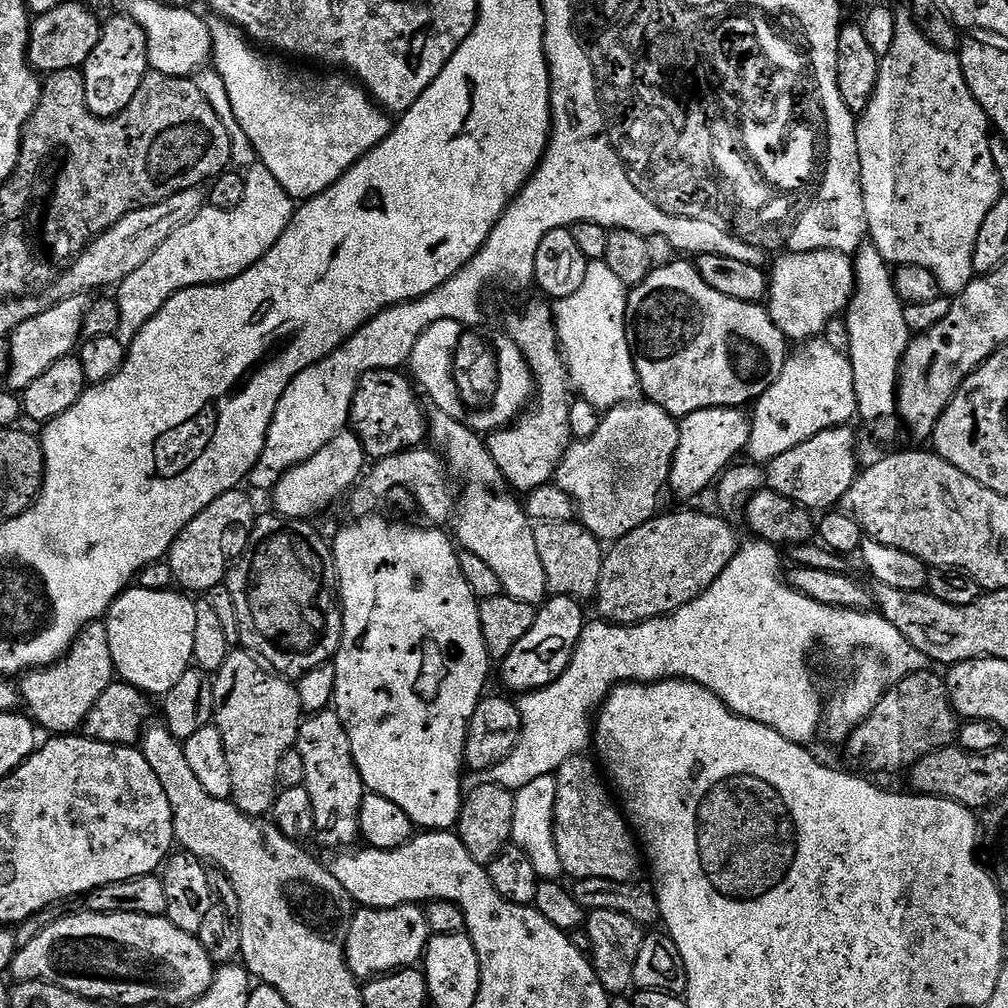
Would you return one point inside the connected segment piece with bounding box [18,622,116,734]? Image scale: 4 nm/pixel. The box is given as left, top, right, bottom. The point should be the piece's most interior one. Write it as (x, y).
(59, 697)

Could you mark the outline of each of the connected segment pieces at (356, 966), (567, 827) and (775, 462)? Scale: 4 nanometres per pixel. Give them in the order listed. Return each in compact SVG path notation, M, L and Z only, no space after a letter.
M403 904L393 908L360 908L353 915L344 953L348 969L361 982L395 972L397 968L411 968L421 963L428 947L430 933L426 914L418 904Z
M579 755L573 760L567 760L560 771L555 773L554 838L558 846L558 858L564 872L572 875L573 881L586 878L610 878L614 882L635 881L640 864L642 868L642 852L638 841L597 765L584 759L588 758Z
M852 426L822 430L809 441L788 450L766 464L766 484L786 498L794 498L809 510L832 510L843 501L862 471L856 432Z

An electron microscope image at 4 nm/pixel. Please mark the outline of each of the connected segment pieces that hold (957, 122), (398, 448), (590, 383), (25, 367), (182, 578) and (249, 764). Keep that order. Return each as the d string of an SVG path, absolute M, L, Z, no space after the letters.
M907 11L896 12L896 29L894 30L894 46L880 58L880 73L874 94L866 106L866 110L859 113L856 121L856 137L858 138L858 158L862 162L862 198L866 206L866 222L870 243L876 247L878 254L887 260L889 265L922 266L934 274L941 293L955 298L966 290L966 286L974 279L972 267L974 254L978 242L978 230L982 230L982 222L986 222L986 214L994 210L1000 200L1002 189L998 170L994 166L994 158L990 154L990 121L988 115L978 106L974 94L970 94L970 86L966 86L966 78L962 74L960 58L956 52L947 52L934 46L920 31L916 21Z
M391 368L367 372L358 382L348 419L350 431L362 442L365 457L373 461L384 460L387 456L407 452L425 443L428 416L420 405L421 397L418 392L416 397L415 391L413 381L403 371Z
M593 260L582 278L582 286L570 294L570 298L555 301L552 316L556 319L556 333L560 339L560 350L568 367L568 378L575 395L601 410L617 408L619 404L633 403L641 395L640 379L632 361L632 350L628 346L628 309L629 289L614 275L614 270L606 266L603 260Z
M87 295L66 296L55 301L57 304L45 307L42 314L34 318L26 318L22 326L12 331L8 345L10 346L10 366L6 377L7 387L13 393L23 394L26 386L44 373L47 368L54 366L58 358L66 358L77 351L84 331L84 319L90 303Z
M236 489L216 498L186 525L172 543L166 563L171 567L173 581L183 591L206 594L214 586L222 584L227 579L231 564L245 552L258 510L255 510L251 498L243 492Z
M232 650L214 673L212 689L214 726L222 734L230 766L231 801L248 816L267 817L280 788L278 765L282 754L295 749L300 733L302 713L295 683L269 670L251 652Z

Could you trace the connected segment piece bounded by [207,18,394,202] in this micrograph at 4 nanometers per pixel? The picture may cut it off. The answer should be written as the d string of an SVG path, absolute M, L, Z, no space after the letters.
M212 18L207 23L210 30L210 38L212 39L211 59L214 63L214 71L222 78L222 82L226 82L226 94L230 94L230 106L234 106L234 114L238 114L238 122L242 122L242 130L246 130L246 138L250 138L259 163L264 164L266 170L270 170L270 174L274 174L274 178L278 178L282 190L286 190L286 194L292 197L293 201L303 202L312 200L315 196L320 196L330 186L334 186L334 182L338 182L338 178L342 178L342 174L349 172L366 153L377 148L392 133L394 124L390 119L389 113L385 112L359 83L351 82L352 84L347 84L340 77L343 75L340 74L332 74L336 76L307 76L304 72L291 72L286 65L279 64L278 61L271 60L270 57L263 56L260 52L255 52L255 50L260 50L253 47L246 39L244 33L235 24L231 24L229 20Z

